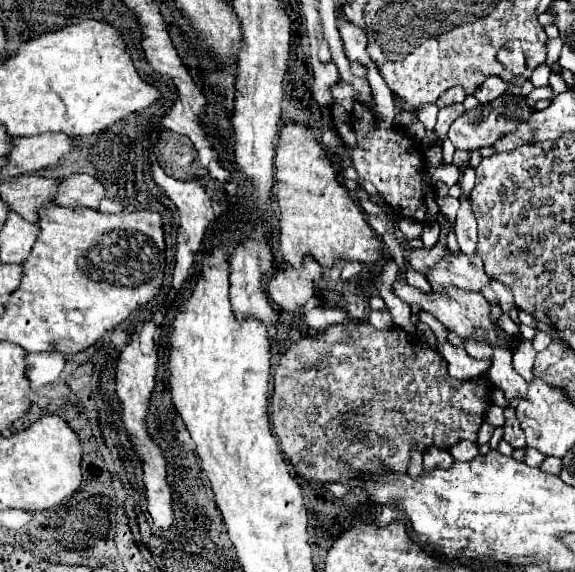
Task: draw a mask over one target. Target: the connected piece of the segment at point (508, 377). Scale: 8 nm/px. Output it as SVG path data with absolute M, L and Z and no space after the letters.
M494 349L494 361L490 367L490 377L496 387L504 391L508 401L520 399L526 395L528 383L514 371L510 349Z

